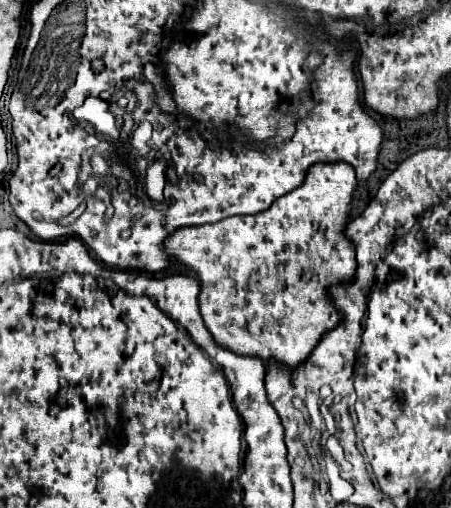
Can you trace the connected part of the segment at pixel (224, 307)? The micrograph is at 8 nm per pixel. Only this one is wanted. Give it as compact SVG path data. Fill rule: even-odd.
M342 161L329 163L329 165L313 165L309 169L303 185L297 187L297 189L293 189L289 195L279 197L267 211L257 213L257 215L227 217L227 219L221 219L221 221L211 223L211 225L183 227L183 229L175 231L171 237L165 239L165 251L169 255L173 255L177 261L181 261L187 267L191 267L199 275L199 279L201 279L201 293L199 293L201 315L203 315L203 321L205 321L207 329L213 333L213 337L215 337L215 341L219 345L223 345L223 347L231 349L233 353L239 353L239 355L261 357L263 361L267 361L269 357L275 357L279 363L285 363L285 365L289 365L293 369L293 367L297 367L299 363L303 363L311 355L311 351L315 349L315 345L319 343L319 339L321 339L323 333L327 333L329 329L333 329L335 325L339 325L341 315L337 315L337 309L331 305L331 297L327 293L327 287L333 285L333 283L341 283L341 281L351 281L353 275L355 275L355 269L357 269L355 255L353 255L355 247L353 247L353 243L347 237L343 237L343 229L345 229L345 223L348 222L351 201L356 188L357 179L351 165Z

